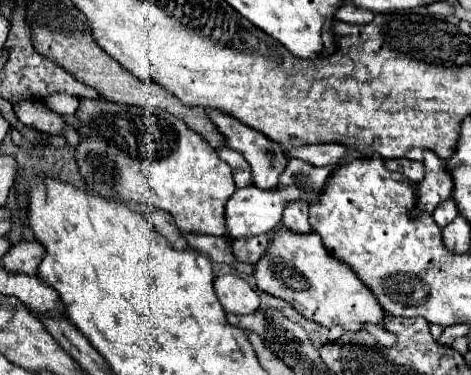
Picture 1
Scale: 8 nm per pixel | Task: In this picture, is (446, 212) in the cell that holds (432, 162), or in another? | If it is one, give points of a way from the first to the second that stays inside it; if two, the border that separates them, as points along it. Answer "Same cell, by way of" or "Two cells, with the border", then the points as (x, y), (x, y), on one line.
Two cells, with the border (432, 215), (434, 213), (434, 210), (440, 204), (442, 204), (442, 202), (451, 199)

